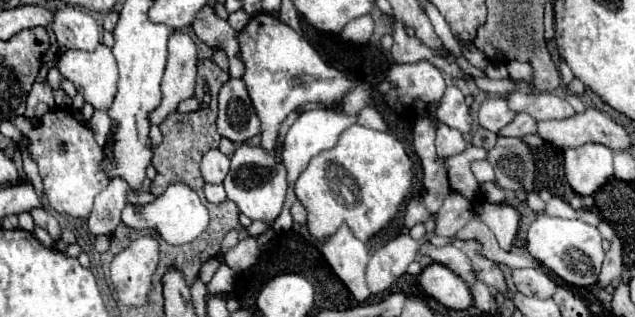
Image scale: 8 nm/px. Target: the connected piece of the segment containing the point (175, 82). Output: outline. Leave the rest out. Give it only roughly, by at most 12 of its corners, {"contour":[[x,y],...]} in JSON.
{"contour":[[169,36],[163,102],[149,114],[161,124],[191,98],[197,78],[193,40]]}

